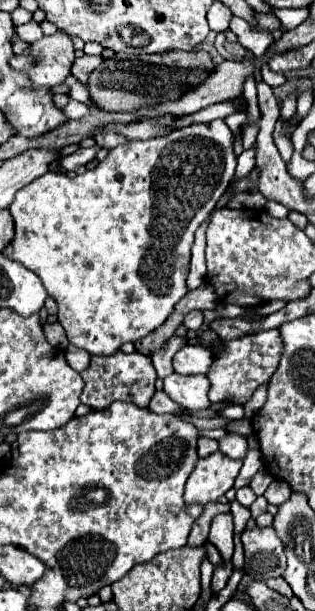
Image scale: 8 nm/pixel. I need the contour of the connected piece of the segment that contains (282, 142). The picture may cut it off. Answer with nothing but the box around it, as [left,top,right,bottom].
[272,117,294,162]

